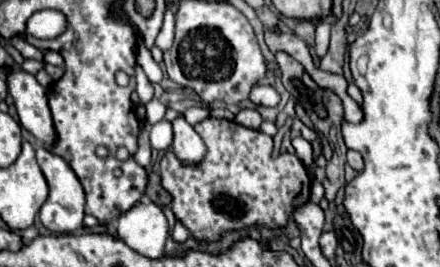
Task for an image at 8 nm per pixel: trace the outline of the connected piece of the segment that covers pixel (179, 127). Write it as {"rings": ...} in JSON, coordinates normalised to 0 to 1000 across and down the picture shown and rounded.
{"rings":[[[402,442],[389,464],[393,464],[393,509],[398,509],[389,547],[393,577],[416,622],[448,622],[466,592],[466,569],[470,569],[466,532],[439,487],[439,472],[420,457],[420,442]]]}

